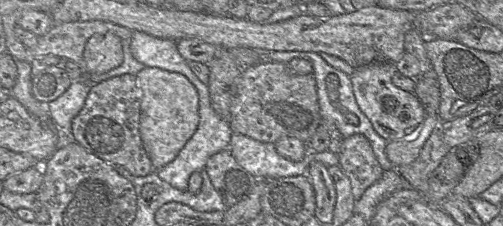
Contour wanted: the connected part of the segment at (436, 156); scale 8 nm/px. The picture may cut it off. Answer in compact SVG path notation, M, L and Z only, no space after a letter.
M437 128L425 141L414 161L396 169L411 188L419 192L426 192L429 178L449 149Z

